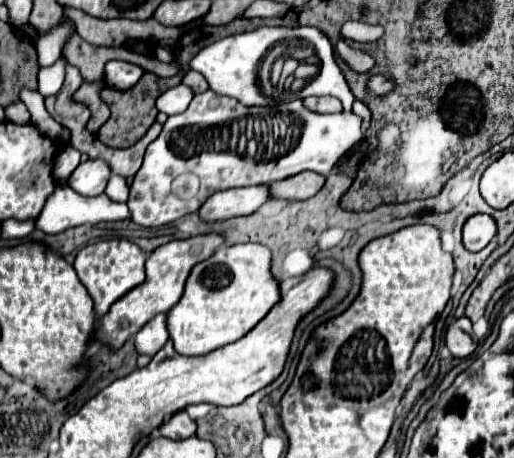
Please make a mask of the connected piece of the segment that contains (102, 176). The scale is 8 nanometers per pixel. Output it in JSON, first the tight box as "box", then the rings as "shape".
{"box":[69,160,111,196],"shape":[[[87,160],[77,166],[77,170],[69,178],[69,184],[71,188],[75,188],[75,192],[83,196],[99,196],[103,194],[109,176],[111,176],[111,168],[107,162]]]}

